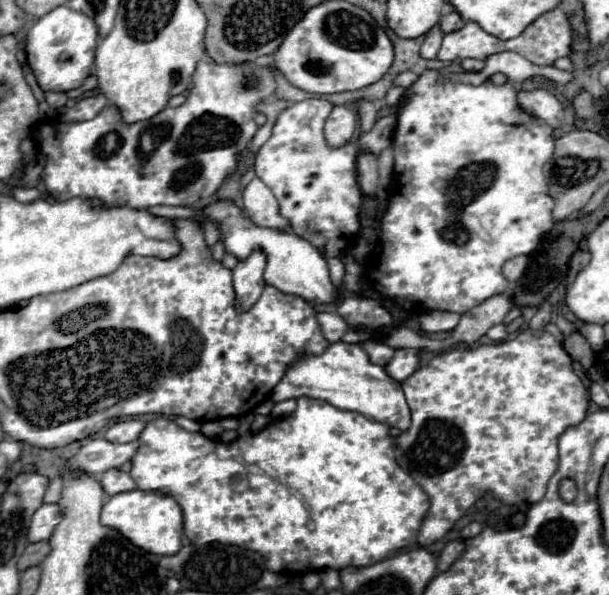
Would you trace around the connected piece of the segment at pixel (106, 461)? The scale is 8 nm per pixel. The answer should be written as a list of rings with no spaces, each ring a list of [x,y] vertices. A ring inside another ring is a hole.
[[[93,438],[79,448],[79,452],[73,456],[73,462],[77,468],[85,472],[103,474],[111,468],[121,468],[123,464],[131,462],[139,446],[141,446],[139,440],[127,444],[113,444],[105,438]]]

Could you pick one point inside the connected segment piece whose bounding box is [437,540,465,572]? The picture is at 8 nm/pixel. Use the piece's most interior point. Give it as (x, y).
(453, 550)

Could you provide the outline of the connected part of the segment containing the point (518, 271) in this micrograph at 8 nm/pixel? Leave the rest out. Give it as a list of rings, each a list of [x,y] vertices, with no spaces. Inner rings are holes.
[[[515,256],[511,260],[505,262],[503,266],[503,276],[509,280],[509,282],[517,282],[519,276],[525,272],[527,268],[527,256]]]

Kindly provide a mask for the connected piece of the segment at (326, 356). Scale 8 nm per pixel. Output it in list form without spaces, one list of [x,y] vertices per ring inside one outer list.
[[[335,342],[329,344],[329,348],[321,356],[305,356],[297,360],[277,384],[271,398],[273,402],[283,402],[301,396],[325,400],[341,410],[355,410],[371,420],[399,428],[401,432],[411,426],[411,410],[405,400],[401,382],[397,384],[397,380],[387,374],[385,366],[373,364],[361,344]]]

